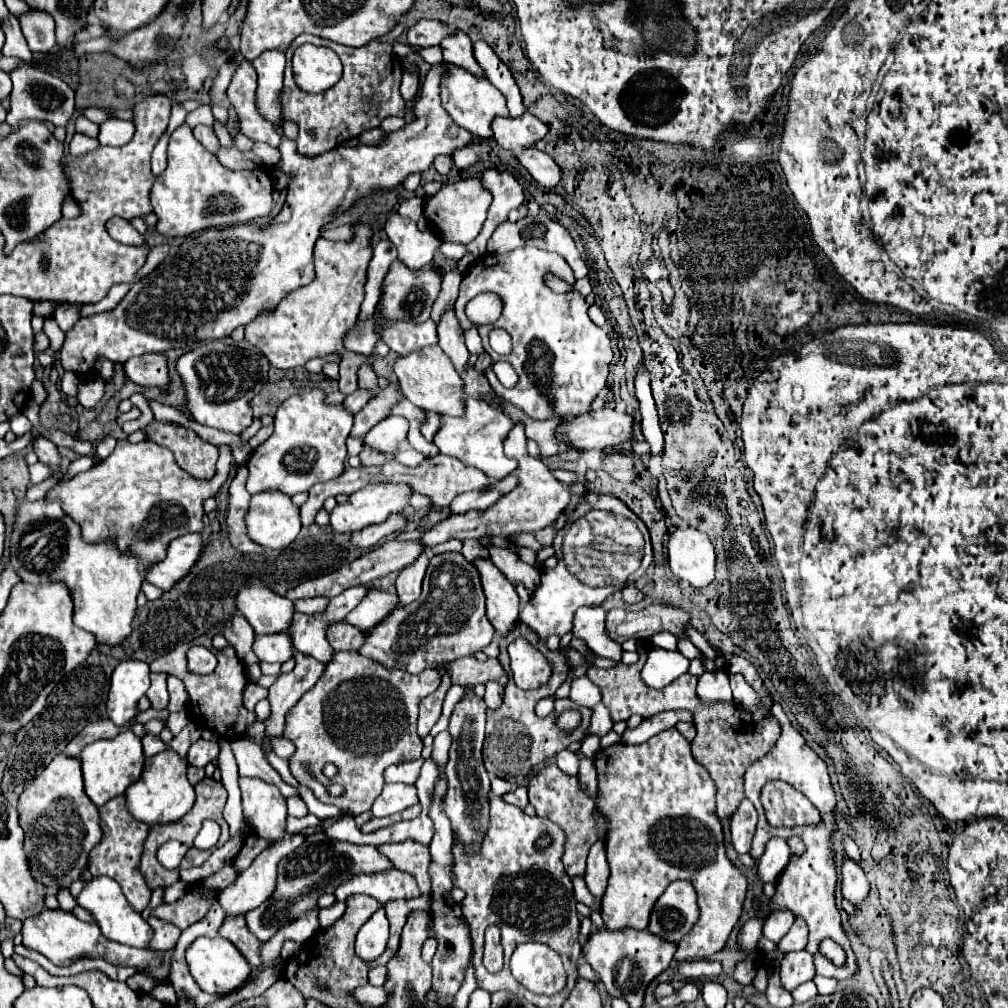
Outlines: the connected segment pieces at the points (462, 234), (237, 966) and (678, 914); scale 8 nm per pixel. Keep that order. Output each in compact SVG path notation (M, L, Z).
M468 177L442 186L432 198L426 200L426 204L423 205L423 212L430 216L432 226L442 232L444 242L470 244L482 230L490 202L492 202L492 196L488 190L482 188L480 178Z
M216 936L216 938L198 938L188 950L186 950L186 960L188 960L188 966L190 966L190 974L192 978L196 980L196 984L208 992L208 994L218 994L218 996L226 996L226 994L232 994L234 990L242 988L244 982L248 980L252 968L250 964L246 962L246 958L238 952L238 948L222 938L222 936Z
M678 880L672 882L666 892L658 898L648 930L656 936L662 936L674 944L678 944L696 924L698 920L698 904L696 890L690 882Z

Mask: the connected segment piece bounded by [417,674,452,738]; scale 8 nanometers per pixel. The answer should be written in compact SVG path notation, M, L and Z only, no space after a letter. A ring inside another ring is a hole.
M446 674L442 678L442 684L438 686L435 693L424 698L419 704L419 715L417 720L417 733L424 738L430 734L432 726L438 722L440 718L440 712L442 712L442 702L444 702L444 696L448 692L448 688L452 686L450 682L450 676Z

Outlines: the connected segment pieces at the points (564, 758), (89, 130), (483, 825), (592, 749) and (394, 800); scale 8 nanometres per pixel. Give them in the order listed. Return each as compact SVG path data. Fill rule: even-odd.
M562 750L558 756L556 756L556 764L560 770L564 770L566 774L578 774L578 754L576 752L570 752L570 750Z
M78 116L78 118L76 118L76 132L82 132L82 134L86 134L86 136L96 138L96 136L98 136L98 124L86 120L84 116Z
M466 686L464 698L454 706L450 716L450 760L446 764L446 778L448 778L448 792L444 798L444 810L446 816L452 822L452 828L456 836L466 842L466 850L474 852L480 848L480 842L488 830L490 824L490 778L482 762L482 742L484 742L484 722L486 722L486 704L482 698L478 698L472 690L472 686Z
M588 736L584 742L582 742L582 754L584 756L590 756L594 758L594 754L600 750L600 738L598 736Z
M384 784L382 794L376 798L376 802L372 806L372 814L374 816L392 816L392 814L402 812L404 808L408 808L412 804L418 804L416 786L410 786L410 784Z

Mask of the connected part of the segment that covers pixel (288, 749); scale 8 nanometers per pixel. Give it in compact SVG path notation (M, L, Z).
M272 737L271 745L273 752L284 758L289 760L290 756L295 752L295 746L290 742L290 740L285 739L283 737Z

